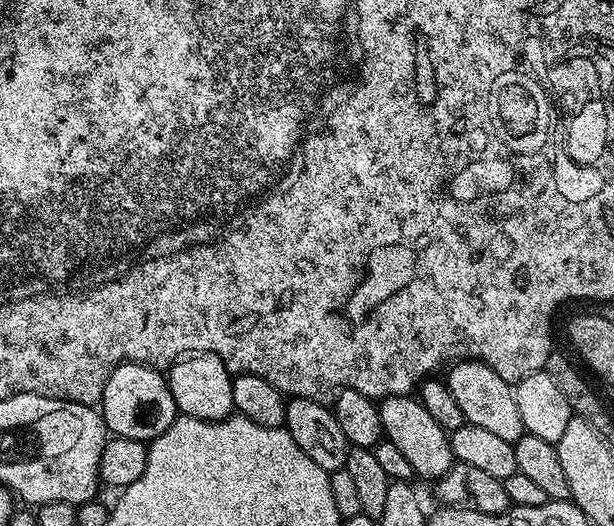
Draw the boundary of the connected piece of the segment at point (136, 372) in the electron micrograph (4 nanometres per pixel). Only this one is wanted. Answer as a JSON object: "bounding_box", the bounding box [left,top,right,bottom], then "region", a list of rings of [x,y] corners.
{"bounding_box":[98,362,178,444],"region":[[[122,362],[112,369],[98,406],[102,411],[105,427],[115,437],[138,440],[145,444],[162,436],[162,432],[166,432],[166,428],[170,428],[170,424],[178,416],[167,377],[157,367],[143,366],[137,362]]]}

